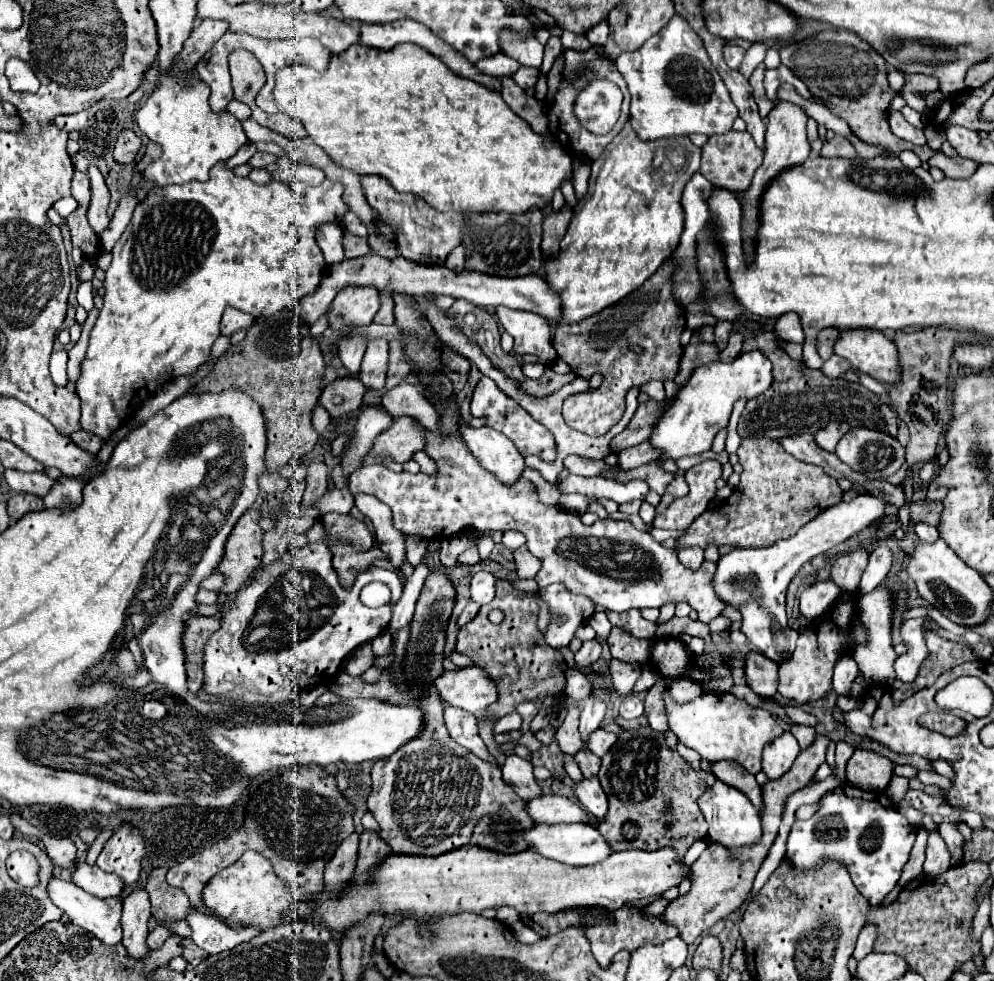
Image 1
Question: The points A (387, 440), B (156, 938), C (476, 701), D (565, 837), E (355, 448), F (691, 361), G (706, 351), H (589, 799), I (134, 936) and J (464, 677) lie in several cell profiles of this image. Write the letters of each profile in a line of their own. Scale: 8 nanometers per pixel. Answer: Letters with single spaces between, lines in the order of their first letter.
A
B
C J
D
E
F G
H
I

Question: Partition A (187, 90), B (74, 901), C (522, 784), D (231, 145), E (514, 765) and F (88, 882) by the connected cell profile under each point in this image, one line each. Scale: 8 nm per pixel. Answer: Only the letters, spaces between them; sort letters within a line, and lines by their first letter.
A D
B
C E
F

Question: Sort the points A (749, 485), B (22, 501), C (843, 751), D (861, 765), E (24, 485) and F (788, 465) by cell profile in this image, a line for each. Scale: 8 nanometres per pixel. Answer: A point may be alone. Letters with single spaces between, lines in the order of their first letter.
A F
B
C
D
E

